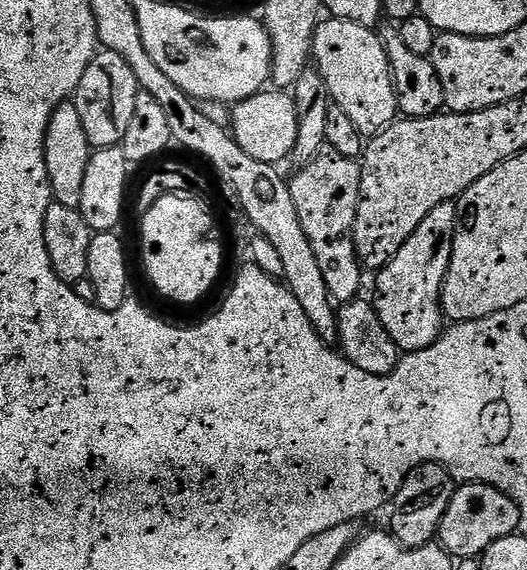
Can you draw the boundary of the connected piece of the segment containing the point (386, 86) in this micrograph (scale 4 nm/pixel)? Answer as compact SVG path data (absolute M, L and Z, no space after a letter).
M323 19L314 32L312 64L328 86L328 94L333 107L344 110L344 114L348 114L348 118L352 118L356 130L360 130L363 137L373 138L379 132L383 132L388 125L394 123L399 115L394 79L390 73L386 45L382 43L381 35L374 28L365 28L356 22L347 20Z

